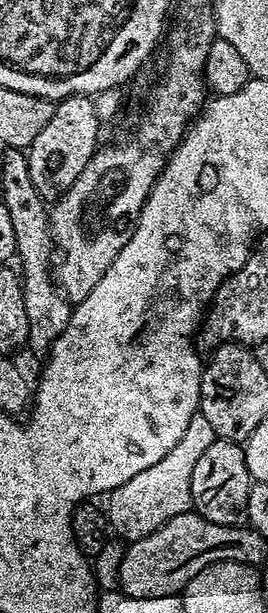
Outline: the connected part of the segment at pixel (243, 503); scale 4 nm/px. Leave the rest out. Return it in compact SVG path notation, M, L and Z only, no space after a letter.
M216 438L215 442L210 444L210 448L199 457L194 467L193 478L190 480L195 513L202 515L206 520L214 520L214 524L241 525L248 517L252 483L252 477L246 468L243 445Z

